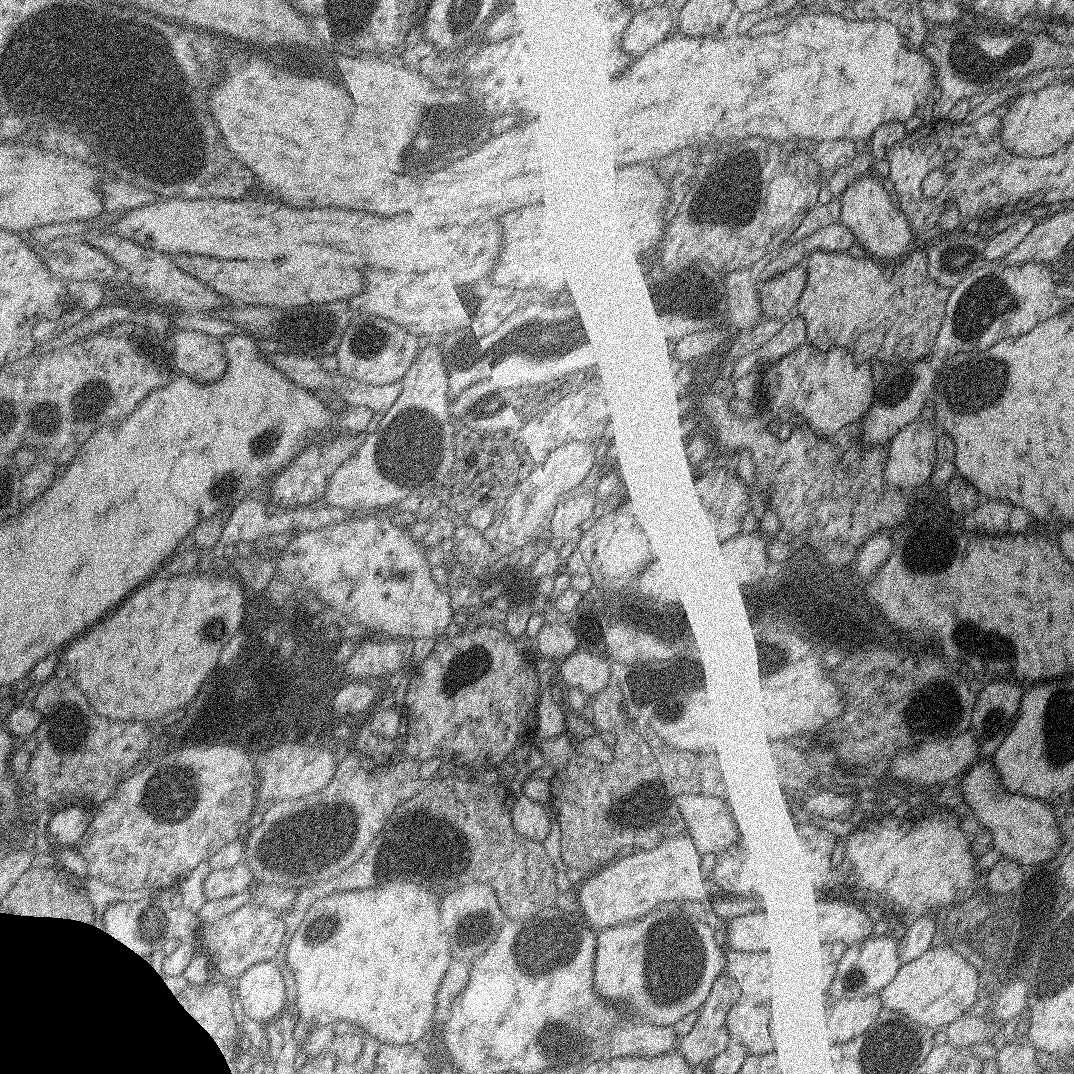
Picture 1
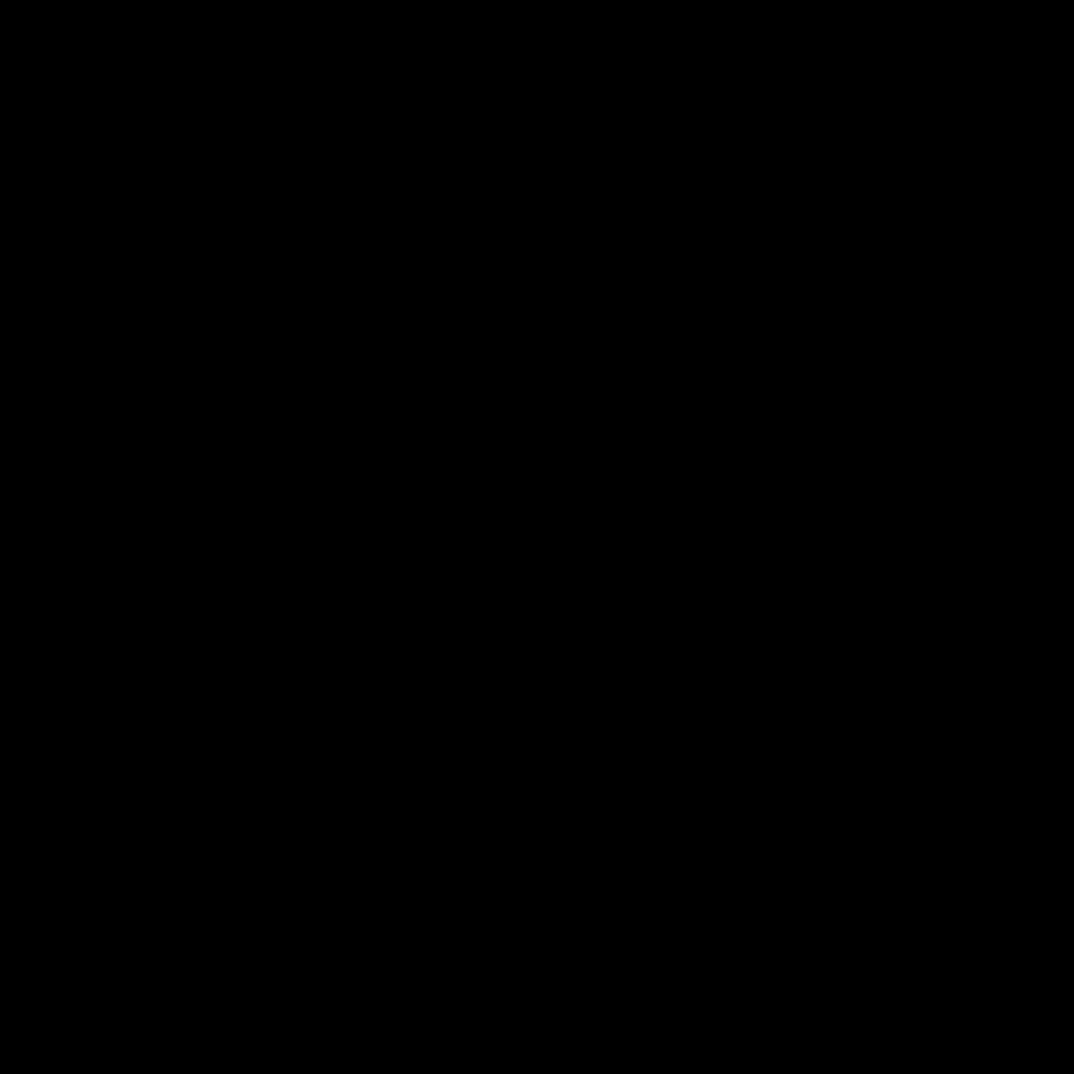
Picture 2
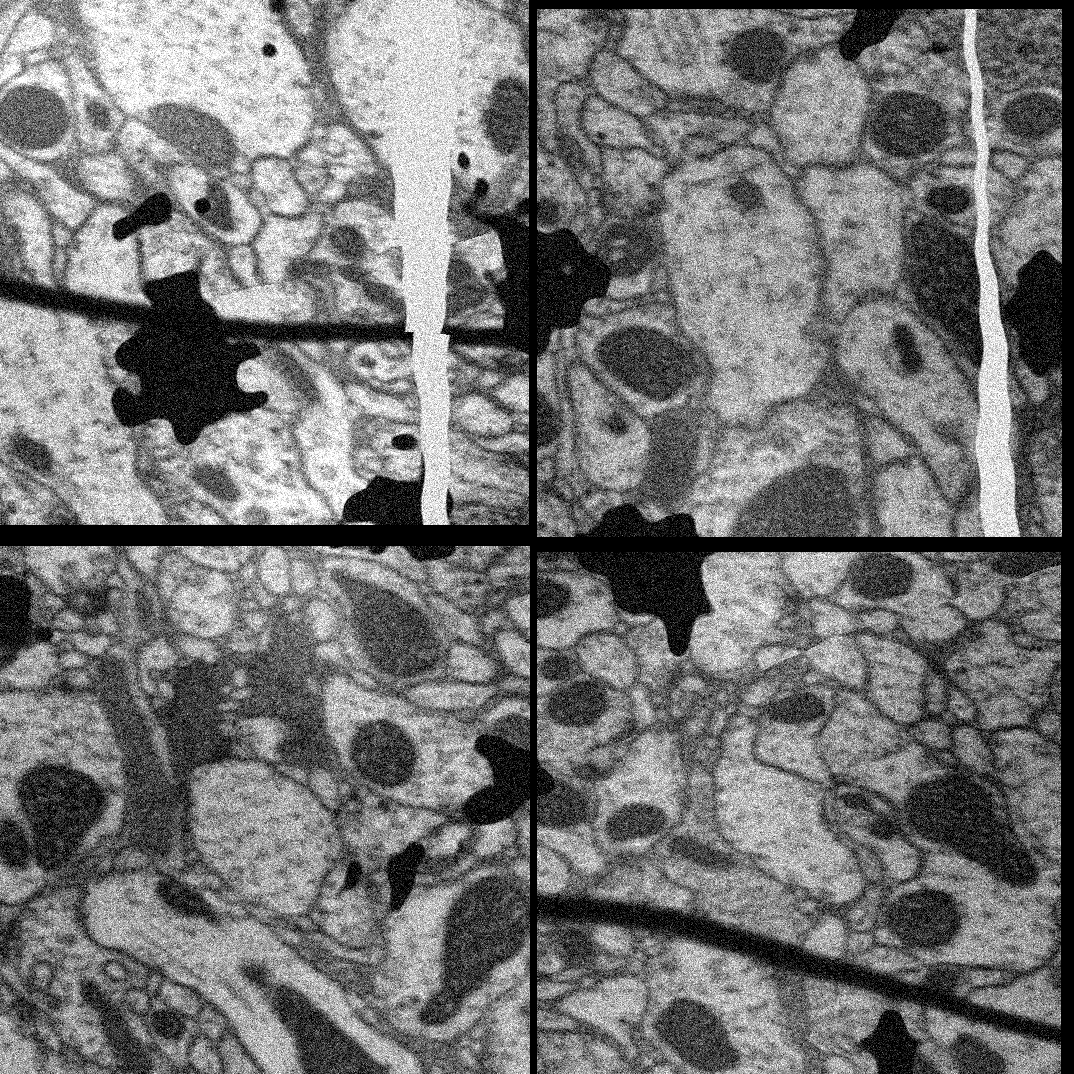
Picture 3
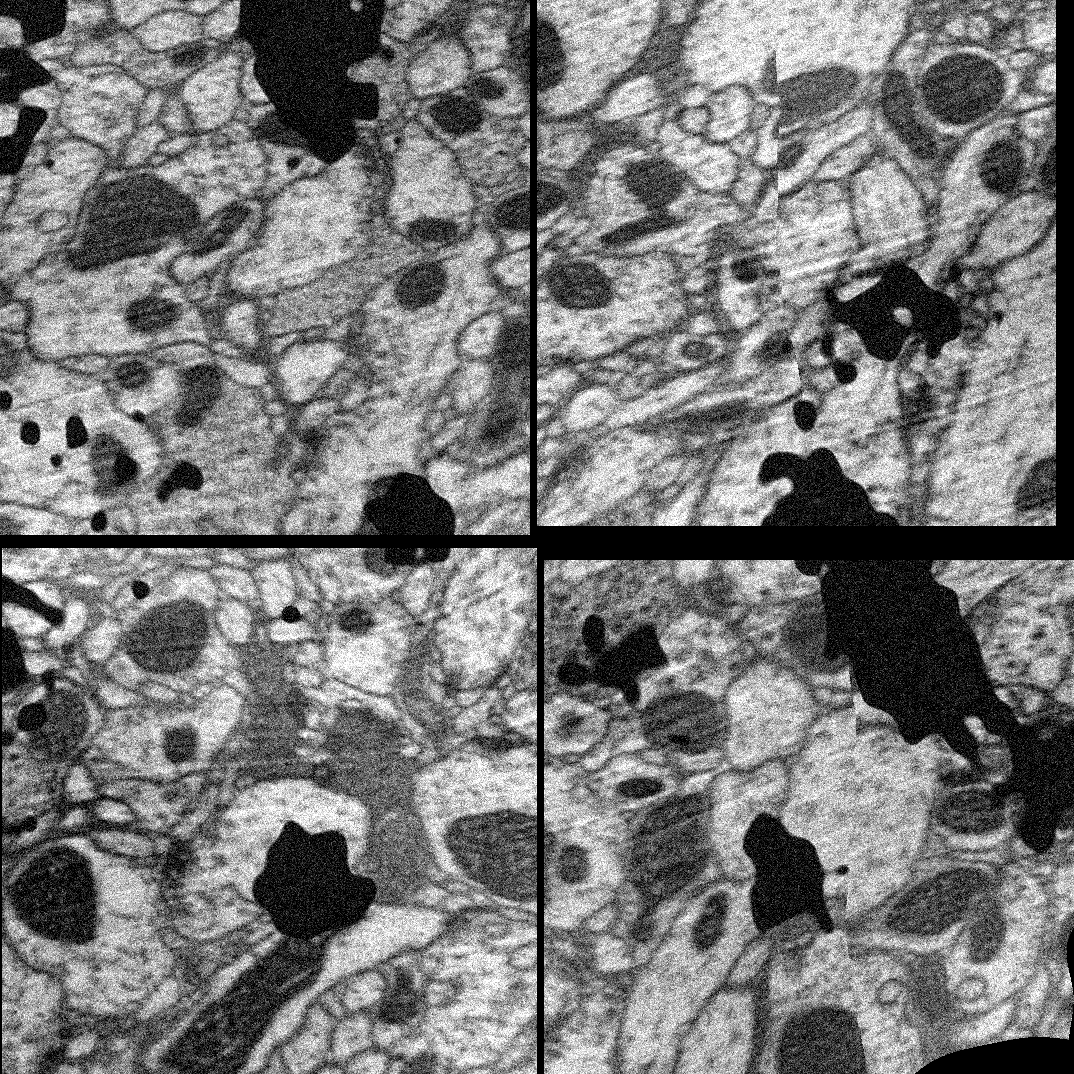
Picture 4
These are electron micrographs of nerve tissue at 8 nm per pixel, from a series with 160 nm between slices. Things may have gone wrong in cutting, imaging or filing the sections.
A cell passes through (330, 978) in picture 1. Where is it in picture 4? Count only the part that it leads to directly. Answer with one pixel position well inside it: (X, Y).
(49, 439)

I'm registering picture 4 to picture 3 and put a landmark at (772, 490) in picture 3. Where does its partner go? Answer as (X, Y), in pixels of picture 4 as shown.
(844, 1008)

